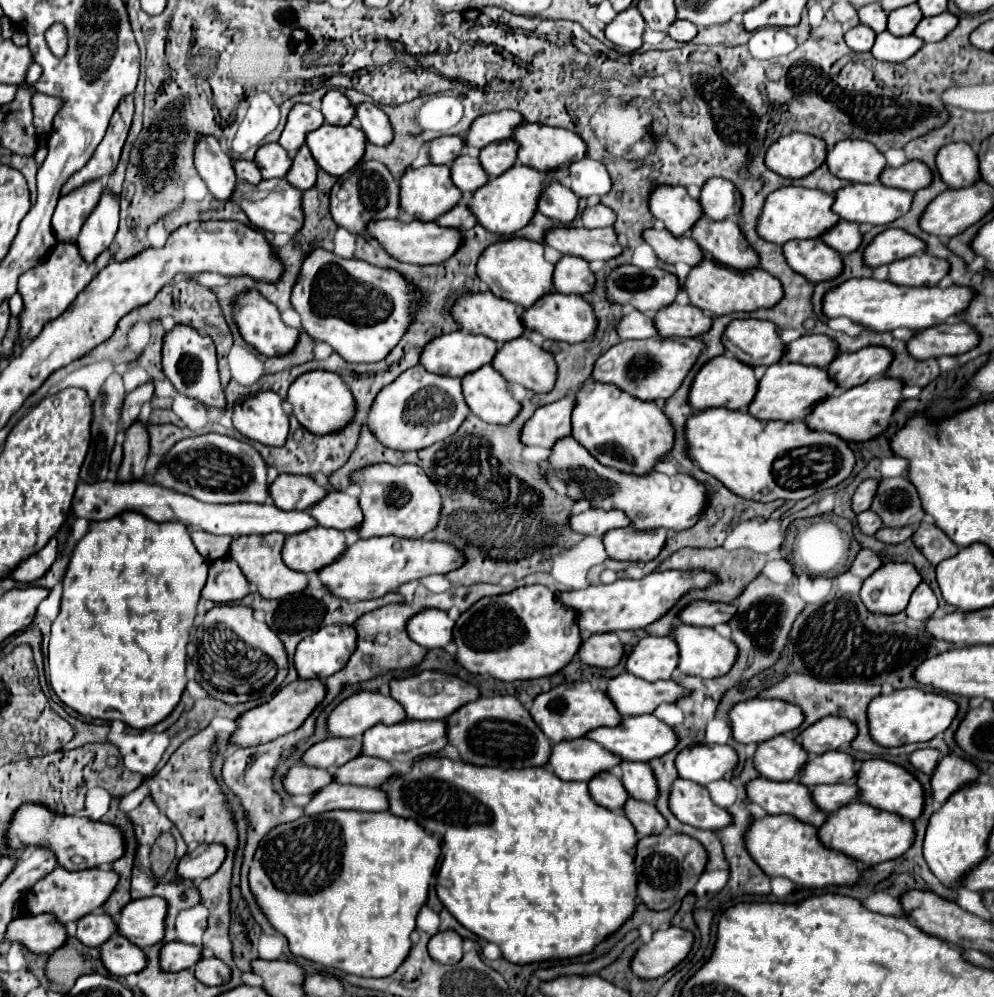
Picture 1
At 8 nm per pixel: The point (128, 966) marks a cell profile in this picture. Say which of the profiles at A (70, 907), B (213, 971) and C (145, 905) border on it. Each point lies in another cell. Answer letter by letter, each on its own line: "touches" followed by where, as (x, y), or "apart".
A: apart
B: apart
C: touches (131, 941)

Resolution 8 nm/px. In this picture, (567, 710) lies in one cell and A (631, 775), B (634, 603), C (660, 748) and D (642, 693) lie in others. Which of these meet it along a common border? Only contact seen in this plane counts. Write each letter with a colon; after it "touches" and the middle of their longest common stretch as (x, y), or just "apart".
A: apart
B: apart
C: touches (604, 725)
D: touches (611, 702)

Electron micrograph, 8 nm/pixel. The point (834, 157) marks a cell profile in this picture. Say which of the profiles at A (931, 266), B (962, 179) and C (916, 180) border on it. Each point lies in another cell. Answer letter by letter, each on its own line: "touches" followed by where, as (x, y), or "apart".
A: apart
B: apart
C: touches (879, 173)

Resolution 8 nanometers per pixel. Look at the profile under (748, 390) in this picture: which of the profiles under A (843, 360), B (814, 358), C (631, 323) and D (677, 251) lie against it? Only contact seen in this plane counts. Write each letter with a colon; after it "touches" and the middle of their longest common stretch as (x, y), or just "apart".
A: apart
B: apart
C: apart
D: apart

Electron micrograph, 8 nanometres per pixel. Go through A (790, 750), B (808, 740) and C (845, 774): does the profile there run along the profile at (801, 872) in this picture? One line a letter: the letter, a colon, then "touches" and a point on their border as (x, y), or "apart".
A: apart
B: apart
C: apart

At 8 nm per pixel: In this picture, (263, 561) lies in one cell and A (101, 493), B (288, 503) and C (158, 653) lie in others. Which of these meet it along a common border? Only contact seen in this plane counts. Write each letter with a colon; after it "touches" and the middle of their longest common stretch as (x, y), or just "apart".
A: touches (260, 534)
B: apart
C: apart

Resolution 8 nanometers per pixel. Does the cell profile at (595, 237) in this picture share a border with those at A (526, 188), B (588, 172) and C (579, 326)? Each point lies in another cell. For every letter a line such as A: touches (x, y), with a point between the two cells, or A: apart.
A: apart
B: apart
C: apart

